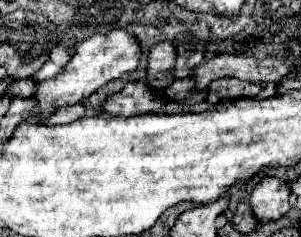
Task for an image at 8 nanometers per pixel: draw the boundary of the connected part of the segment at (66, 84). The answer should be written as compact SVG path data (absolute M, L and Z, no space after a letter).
M117 27L113 31L107 33L95 33L89 39L85 39L83 43L75 45L75 55L73 59L65 65L63 73L41 81L39 89L35 91L35 99L41 105L41 117L49 117L51 107L61 107L61 105L73 105L79 103L83 99L87 99L91 93L95 93L97 89L101 89L103 85L107 85L113 79L119 79L121 75L127 75L131 71L135 71L141 63L141 43L137 37L133 37L131 33L127 33L125 29Z

